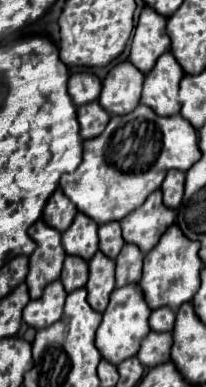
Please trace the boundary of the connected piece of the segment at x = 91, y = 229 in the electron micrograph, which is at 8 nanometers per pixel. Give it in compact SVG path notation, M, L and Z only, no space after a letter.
M78 213L74 223L62 233L62 247L68 255L78 255L82 259L90 259L98 251L98 225L86 217L84 213Z

